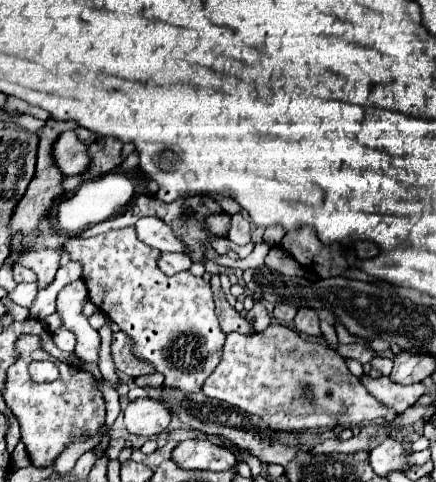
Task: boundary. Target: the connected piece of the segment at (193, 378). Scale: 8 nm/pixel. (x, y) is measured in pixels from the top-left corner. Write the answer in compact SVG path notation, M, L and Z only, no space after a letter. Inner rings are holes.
M134 226L112 230L94 238L68 238L64 244L66 252L72 258L84 264L82 280L88 288L90 302L104 312L112 322L120 326L120 330L132 338L132 354L154 366L156 372L164 376L164 384L170 388L178 388L184 394L200 392L202 382L214 372L220 362L222 342L226 334L218 326L218 318L214 314L212 290L204 278L196 278L190 272L180 272L178 276L166 276L158 268L160 252L146 246L138 240Z

